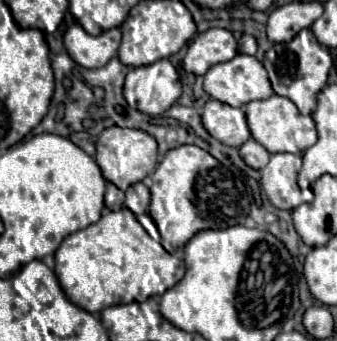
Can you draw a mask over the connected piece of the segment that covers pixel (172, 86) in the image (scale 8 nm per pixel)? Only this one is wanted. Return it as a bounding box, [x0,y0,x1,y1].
[125,59,181,115]

